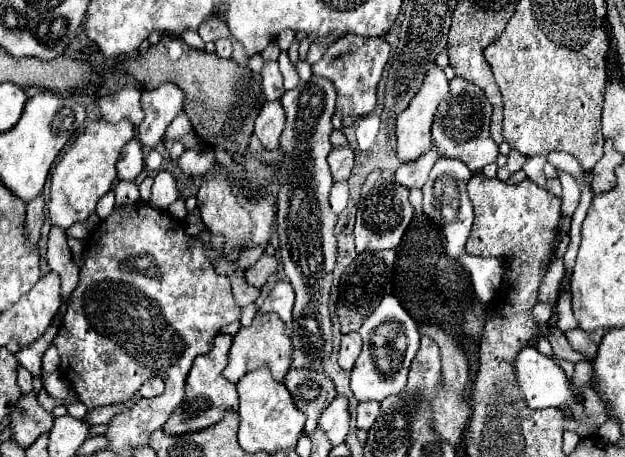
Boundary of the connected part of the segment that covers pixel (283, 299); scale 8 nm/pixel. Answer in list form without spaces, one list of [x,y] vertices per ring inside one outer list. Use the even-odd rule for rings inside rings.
[[[279,280],[273,290],[269,292],[269,296],[265,298],[263,306],[259,306],[257,312],[261,314],[277,314],[283,322],[291,322],[291,310],[293,310],[293,300],[295,300],[295,294],[293,294],[293,288],[289,282],[283,282]]]

